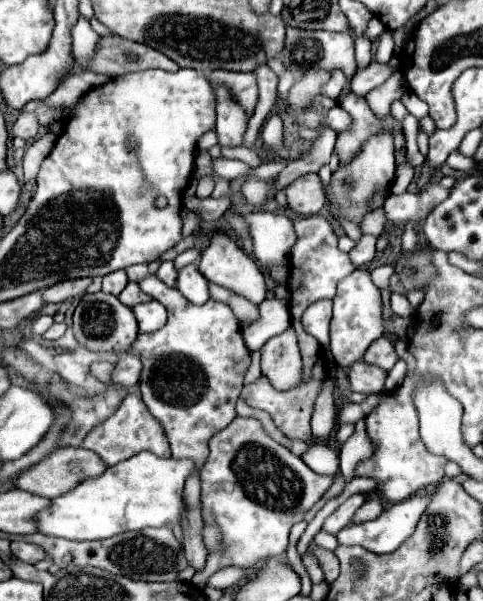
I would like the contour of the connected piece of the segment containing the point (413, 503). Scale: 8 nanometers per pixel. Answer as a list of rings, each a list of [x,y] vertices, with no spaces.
[[[412,496],[406,502],[394,504],[394,506],[386,508],[376,520],[370,520],[364,524],[352,524],[352,526],[340,530],[338,542],[340,544],[358,544],[358,546],[364,546],[366,550],[370,550],[374,554],[394,552],[414,532],[414,526],[418,524],[418,518],[422,516],[422,512],[426,508],[426,502],[428,502],[428,496]]]

